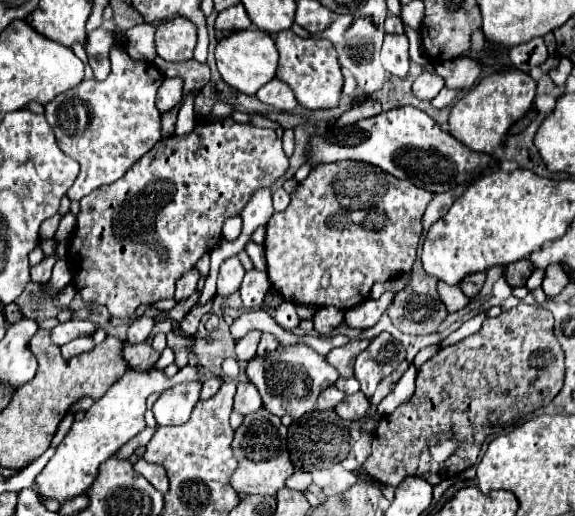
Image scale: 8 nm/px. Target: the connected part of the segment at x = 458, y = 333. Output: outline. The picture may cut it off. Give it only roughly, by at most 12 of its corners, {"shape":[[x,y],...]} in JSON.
{"shape":[[484,312],[442,340],[444,348],[478,332],[484,322]]}

